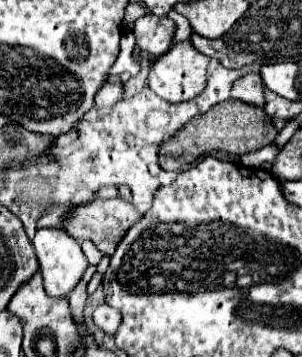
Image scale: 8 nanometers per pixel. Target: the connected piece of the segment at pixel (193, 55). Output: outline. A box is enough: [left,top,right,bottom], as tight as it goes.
[147,42,209,102]

